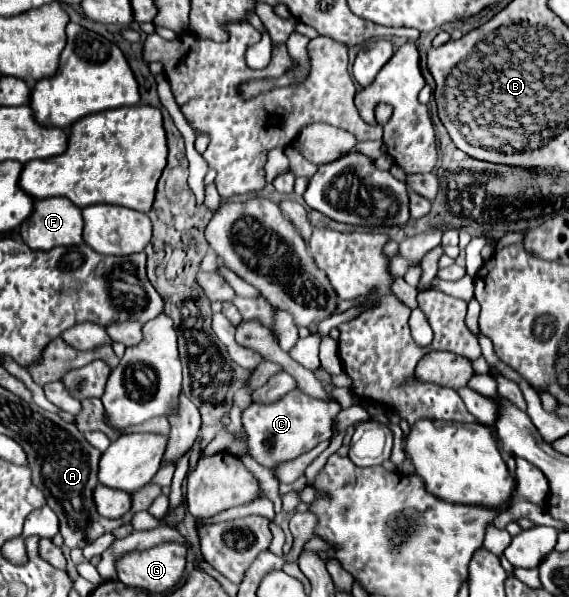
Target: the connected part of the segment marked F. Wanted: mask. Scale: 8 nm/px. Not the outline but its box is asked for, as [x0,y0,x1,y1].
[19,197,83,249]

